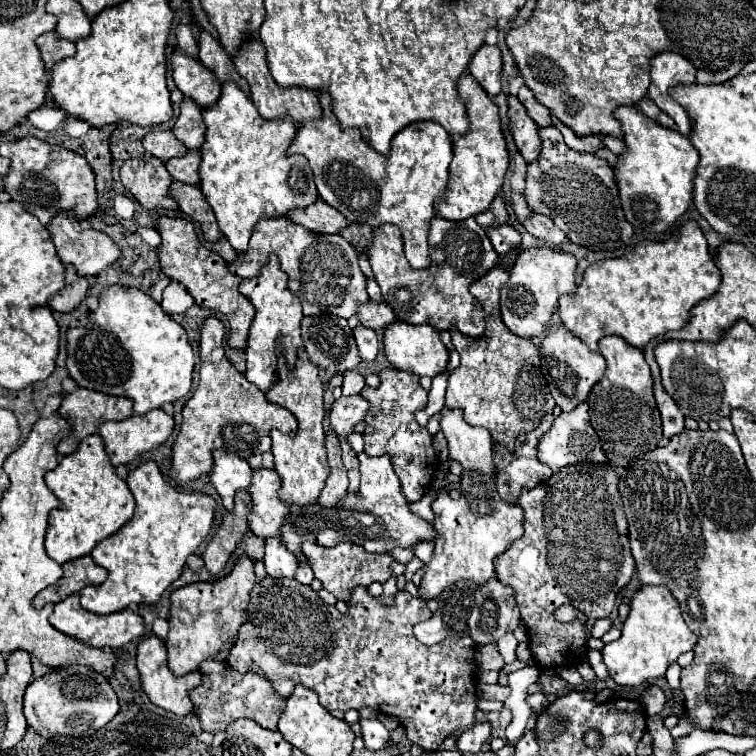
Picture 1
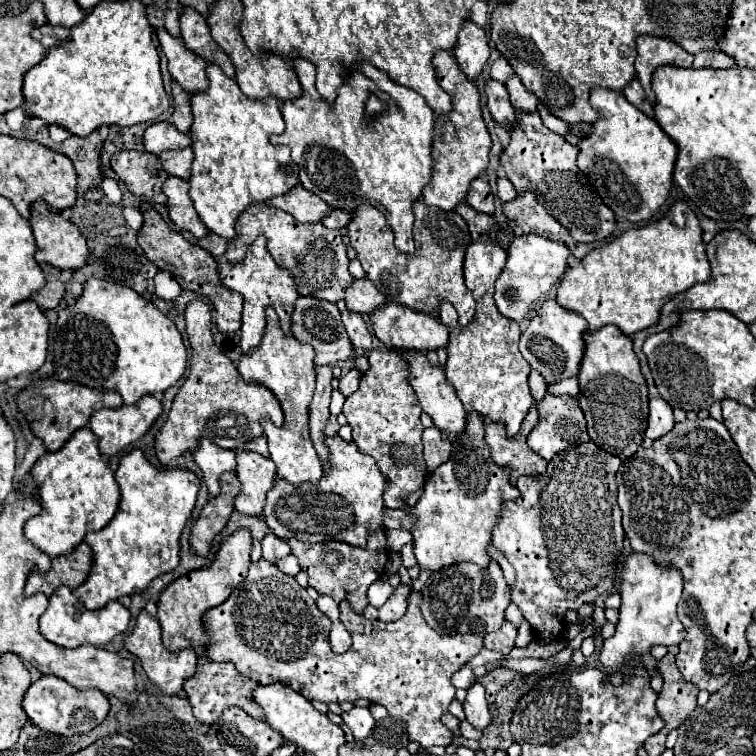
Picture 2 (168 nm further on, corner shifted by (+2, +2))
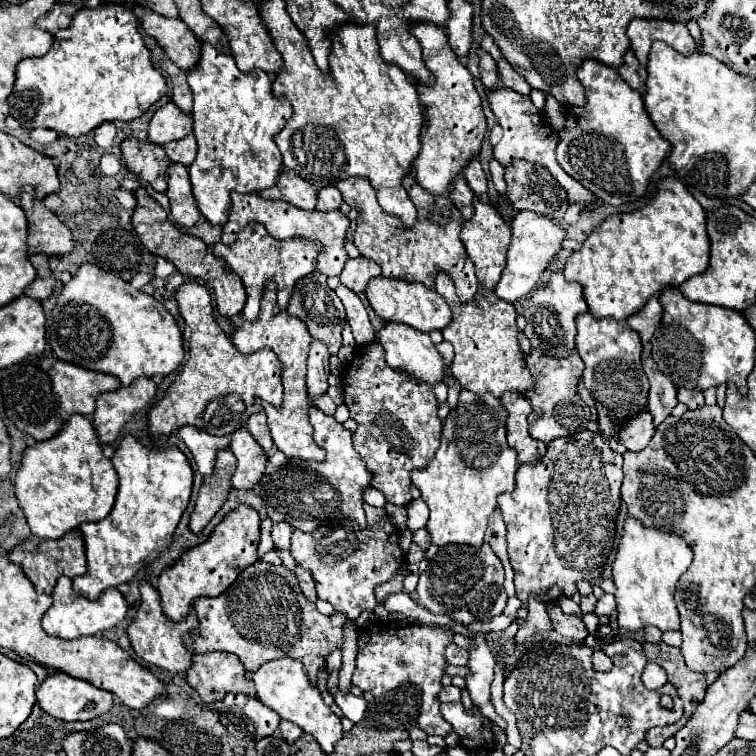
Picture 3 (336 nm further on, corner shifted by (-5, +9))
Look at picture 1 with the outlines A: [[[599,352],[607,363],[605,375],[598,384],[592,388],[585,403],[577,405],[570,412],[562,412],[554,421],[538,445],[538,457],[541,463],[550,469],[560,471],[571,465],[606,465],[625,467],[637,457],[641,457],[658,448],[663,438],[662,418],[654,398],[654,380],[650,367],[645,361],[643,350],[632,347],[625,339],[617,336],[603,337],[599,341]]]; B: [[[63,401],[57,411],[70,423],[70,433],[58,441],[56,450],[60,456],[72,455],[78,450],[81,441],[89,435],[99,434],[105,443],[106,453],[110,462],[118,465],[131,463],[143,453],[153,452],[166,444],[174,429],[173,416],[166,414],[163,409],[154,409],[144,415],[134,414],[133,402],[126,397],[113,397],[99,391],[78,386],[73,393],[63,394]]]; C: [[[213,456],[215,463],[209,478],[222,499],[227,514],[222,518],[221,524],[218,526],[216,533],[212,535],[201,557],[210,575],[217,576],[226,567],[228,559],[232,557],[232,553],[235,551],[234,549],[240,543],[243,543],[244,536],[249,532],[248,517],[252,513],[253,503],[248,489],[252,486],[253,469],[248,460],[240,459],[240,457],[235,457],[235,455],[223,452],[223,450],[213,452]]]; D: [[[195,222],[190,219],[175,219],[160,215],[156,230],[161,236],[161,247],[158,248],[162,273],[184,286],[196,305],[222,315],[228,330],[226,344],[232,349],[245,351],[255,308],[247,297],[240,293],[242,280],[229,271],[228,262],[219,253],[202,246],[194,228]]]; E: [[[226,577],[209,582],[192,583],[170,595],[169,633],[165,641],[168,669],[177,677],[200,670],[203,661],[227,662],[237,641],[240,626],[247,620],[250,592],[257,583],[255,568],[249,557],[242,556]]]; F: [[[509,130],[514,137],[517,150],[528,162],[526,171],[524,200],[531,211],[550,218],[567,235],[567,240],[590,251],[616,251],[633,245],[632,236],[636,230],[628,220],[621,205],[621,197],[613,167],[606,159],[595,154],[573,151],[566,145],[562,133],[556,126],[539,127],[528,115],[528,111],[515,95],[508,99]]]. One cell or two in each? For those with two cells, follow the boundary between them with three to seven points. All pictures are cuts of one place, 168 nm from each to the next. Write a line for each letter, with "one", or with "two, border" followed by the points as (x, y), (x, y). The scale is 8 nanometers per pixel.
A: two, border (585, 401), (588, 406), (591, 426), (598, 436), (601, 449), (610, 463)
B: two, border (133, 414), (121, 421), (106, 420), (98, 428), (99, 433)
C: two, border (247, 490), (240, 489), (234, 495), (233, 508), (227, 512)
D: one
E: one
F: two, border (539, 127), (538, 134), (541, 140), (541, 149), (535, 159), (528, 164)

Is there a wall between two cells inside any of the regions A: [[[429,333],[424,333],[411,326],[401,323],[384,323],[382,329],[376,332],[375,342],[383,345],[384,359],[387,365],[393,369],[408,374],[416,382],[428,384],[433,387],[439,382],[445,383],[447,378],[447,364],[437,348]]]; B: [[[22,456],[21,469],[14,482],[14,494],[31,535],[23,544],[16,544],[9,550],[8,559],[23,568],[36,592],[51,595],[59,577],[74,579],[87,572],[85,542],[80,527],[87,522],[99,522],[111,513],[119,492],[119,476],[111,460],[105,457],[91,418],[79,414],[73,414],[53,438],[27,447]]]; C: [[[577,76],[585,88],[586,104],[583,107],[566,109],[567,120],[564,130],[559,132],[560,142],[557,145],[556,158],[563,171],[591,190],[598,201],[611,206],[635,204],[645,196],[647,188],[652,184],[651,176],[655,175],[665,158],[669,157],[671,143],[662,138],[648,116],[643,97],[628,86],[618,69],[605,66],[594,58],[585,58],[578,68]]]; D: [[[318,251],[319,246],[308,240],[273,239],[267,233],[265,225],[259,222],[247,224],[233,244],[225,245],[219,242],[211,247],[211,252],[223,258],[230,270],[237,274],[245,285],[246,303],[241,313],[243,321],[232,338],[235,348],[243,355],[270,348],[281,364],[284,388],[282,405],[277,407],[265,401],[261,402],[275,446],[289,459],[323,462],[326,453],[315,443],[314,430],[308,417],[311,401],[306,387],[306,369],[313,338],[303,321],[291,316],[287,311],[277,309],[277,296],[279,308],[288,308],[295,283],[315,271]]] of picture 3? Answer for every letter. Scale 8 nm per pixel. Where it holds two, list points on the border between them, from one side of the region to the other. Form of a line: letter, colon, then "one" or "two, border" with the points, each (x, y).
A: one
B: two, border (79, 529), (73, 529), (58, 538), (42, 538), (31, 535)
C: one
D: two, border (277, 295), (276, 286), (270, 280), (263, 288), (258, 318), (254, 321), (243, 318)

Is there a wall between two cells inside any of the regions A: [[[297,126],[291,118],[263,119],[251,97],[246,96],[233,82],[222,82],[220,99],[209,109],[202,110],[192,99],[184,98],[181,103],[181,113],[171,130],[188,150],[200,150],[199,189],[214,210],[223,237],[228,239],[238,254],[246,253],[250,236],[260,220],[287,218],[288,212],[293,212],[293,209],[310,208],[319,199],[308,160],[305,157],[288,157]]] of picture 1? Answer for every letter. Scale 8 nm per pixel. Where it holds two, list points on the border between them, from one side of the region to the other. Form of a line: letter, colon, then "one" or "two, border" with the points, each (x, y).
A: two, border (203, 110), (202, 120), (205, 126), (205, 133), (203, 142), (199, 147), (200, 149)

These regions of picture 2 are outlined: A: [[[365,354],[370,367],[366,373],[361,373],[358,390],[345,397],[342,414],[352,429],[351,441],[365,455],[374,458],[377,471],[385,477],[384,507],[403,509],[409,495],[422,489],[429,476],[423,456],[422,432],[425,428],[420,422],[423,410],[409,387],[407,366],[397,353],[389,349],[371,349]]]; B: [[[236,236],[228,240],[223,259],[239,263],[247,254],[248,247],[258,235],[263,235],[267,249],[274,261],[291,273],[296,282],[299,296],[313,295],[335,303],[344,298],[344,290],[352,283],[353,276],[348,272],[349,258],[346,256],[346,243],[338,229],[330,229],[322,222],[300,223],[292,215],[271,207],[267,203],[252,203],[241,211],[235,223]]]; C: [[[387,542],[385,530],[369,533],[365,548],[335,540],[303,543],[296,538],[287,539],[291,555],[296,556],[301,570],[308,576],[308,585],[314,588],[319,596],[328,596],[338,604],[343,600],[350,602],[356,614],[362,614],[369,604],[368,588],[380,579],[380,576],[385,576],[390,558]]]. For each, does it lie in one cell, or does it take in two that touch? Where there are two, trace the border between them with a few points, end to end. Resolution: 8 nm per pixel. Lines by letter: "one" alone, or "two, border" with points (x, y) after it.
A: one
B: one
C: one

